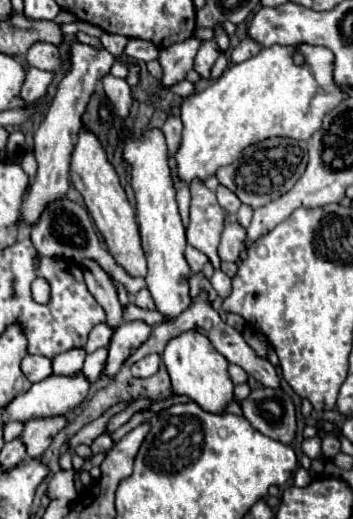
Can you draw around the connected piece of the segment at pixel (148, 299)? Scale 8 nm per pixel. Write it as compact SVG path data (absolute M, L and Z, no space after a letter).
M140 289L134 297L134 303L142 309L154 309L154 301L152 301L152 295L148 293L148 289Z

